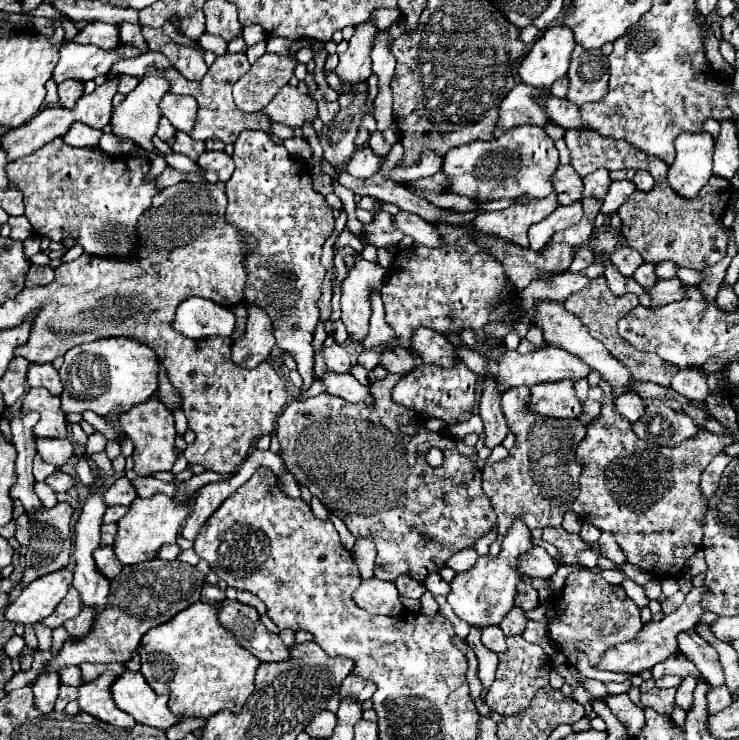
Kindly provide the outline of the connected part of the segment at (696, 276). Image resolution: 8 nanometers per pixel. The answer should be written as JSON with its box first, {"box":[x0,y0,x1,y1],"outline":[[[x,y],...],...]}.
{"box":[675,269,701,285],"outline":[[[677,269],[677,273],[675,273],[675,277],[679,279],[679,281],[683,281],[683,283],[695,283],[695,285],[699,285],[701,283],[701,271],[693,271],[693,269]]]}

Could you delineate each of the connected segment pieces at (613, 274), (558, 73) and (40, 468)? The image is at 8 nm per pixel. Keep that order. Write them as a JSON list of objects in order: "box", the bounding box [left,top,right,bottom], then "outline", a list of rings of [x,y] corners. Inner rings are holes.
[{"box":[603,265,629,295],"outline":[[[607,265],[603,277],[607,279],[607,285],[609,285],[609,289],[611,289],[615,295],[625,295],[625,293],[629,293],[629,289],[627,289],[627,281],[629,281],[629,279],[623,277],[623,275],[615,269],[615,265]]]},{"box":[519,27,575,89],"outline":[[[549,27],[529,49],[519,65],[519,79],[535,89],[549,89],[557,79],[569,71],[569,57],[575,47],[575,39],[569,27]]]},{"box":[33,455,57,481],"outline":[[[35,455],[35,463],[33,463],[33,475],[35,475],[35,481],[45,481],[45,477],[51,475],[51,473],[55,473],[55,471],[57,471],[57,467],[45,463],[39,455]]]}]

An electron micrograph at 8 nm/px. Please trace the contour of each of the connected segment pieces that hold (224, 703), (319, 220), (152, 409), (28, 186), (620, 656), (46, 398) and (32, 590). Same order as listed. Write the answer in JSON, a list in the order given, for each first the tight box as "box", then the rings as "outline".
[{"box":[139,601,261,717],"outline":[[[197,601],[195,605],[177,613],[171,621],[147,631],[141,641],[141,649],[139,649],[141,673],[157,694],[170,695],[169,709],[177,715],[211,717],[211,715],[226,709],[233,713],[239,713],[249,698],[249,693],[253,691],[255,671],[261,665],[261,661],[253,653],[249,653],[247,649],[237,645],[233,633],[221,625],[217,615],[219,615],[219,603],[207,605],[207,603]]]},{"box":[227,129,335,391],"outline":[[[245,129],[239,139],[235,141],[235,173],[227,181],[227,221],[233,223],[239,233],[253,235],[259,239],[259,247],[253,251],[253,255],[247,257],[245,271],[247,271],[247,283],[245,283],[245,301],[261,305],[275,329],[277,345],[285,351],[289,351],[297,363],[297,371],[303,377],[301,391],[307,391],[313,385],[313,355],[315,349],[311,345],[313,331],[319,323],[319,309],[317,299],[321,295],[321,283],[325,277],[325,269],[319,261],[321,247],[327,241],[327,237],[333,233],[335,219],[331,215],[331,207],[325,203],[325,197],[313,189],[313,181],[307,171],[301,171],[301,163],[293,159],[283,145],[275,145],[267,133],[263,131],[251,131]]]},{"box":[121,399,177,477],"outline":[[[151,399],[151,401],[145,401],[143,405],[137,405],[135,409],[123,413],[121,429],[135,445],[133,471],[137,475],[149,477],[157,471],[171,471],[171,467],[177,459],[177,455],[175,455],[175,425],[173,425],[173,415],[167,411],[167,407],[161,401]]]},{"box":[7,137,159,257],"outline":[[[59,137],[35,153],[11,161],[7,165],[7,175],[13,185],[17,185],[25,195],[25,217],[31,221],[35,233],[49,237],[51,241],[61,241],[63,237],[77,237],[77,243],[89,255],[99,257],[129,257],[137,247],[137,219],[151,205],[151,199],[159,193],[155,181],[147,179],[149,161],[141,157],[129,159],[107,159],[99,149],[93,147],[69,147]]]},{"box":[597,587,705,673],"outline":[[[705,587],[691,589],[691,591],[687,593],[683,605],[681,605],[675,613],[667,615],[665,619],[661,619],[661,621],[657,621],[657,623],[651,621],[651,623],[643,625],[643,629],[639,631],[639,635],[637,635],[635,639],[631,639],[631,641],[627,641],[627,643],[621,643],[617,649],[615,649],[615,647],[609,649],[609,651],[605,653],[605,657],[601,659],[601,663],[597,665],[597,669],[599,669],[599,671],[619,671],[619,673],[641,673],[641,671],[645,671],[645,669],[651,669],[651,667],[657,665],[659,661],[665,661],[667,657],[675,655],[675,637],[677,637],[677,633],[693,629],[693,627],[697,625],[699,617],[705,613],[705,611],[701,609],[701,605],[699,605],[701,599],[705,597],[703,591],[705,591]]]},{"box":[21,389,67,437],"outline":[[[29,389],[23,397],[21,409],[41,413],[41,419],[33,429],[37,437],[67,437],[67,421],[61,411],[61,401],[47,389]]]},{"box":[5,569,73,623],"outline":[[[69,569],[55,571],[51,575],[43,575],[23,587],[21,595],[15,599],[13,605],[7,607],[5,617],[15,623],[37,623],[49,617],[59,601],[67,595],[67,589],[71,587],[73,573]]]}]

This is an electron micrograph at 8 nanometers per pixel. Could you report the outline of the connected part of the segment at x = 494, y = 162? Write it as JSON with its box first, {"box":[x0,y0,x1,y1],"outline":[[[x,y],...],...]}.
{"box":[441,125,559,201],"outline":[[[521,125],[509,129],[495,141],[473,141],[459,149],[447,153],[441,171],[451,181],[449,193],[465,195],[475,201],[495,201],[495,199],[543,199],[553,191],[551,177],[559,167],[559,155],[553,139],[533,125]]]}

